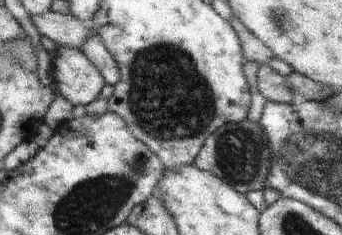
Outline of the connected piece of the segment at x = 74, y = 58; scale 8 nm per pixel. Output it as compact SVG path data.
M57 44L52 58L52 77L57 83L57 95L63 96L74 107L85 107L98 99L105 80L81 50Z

